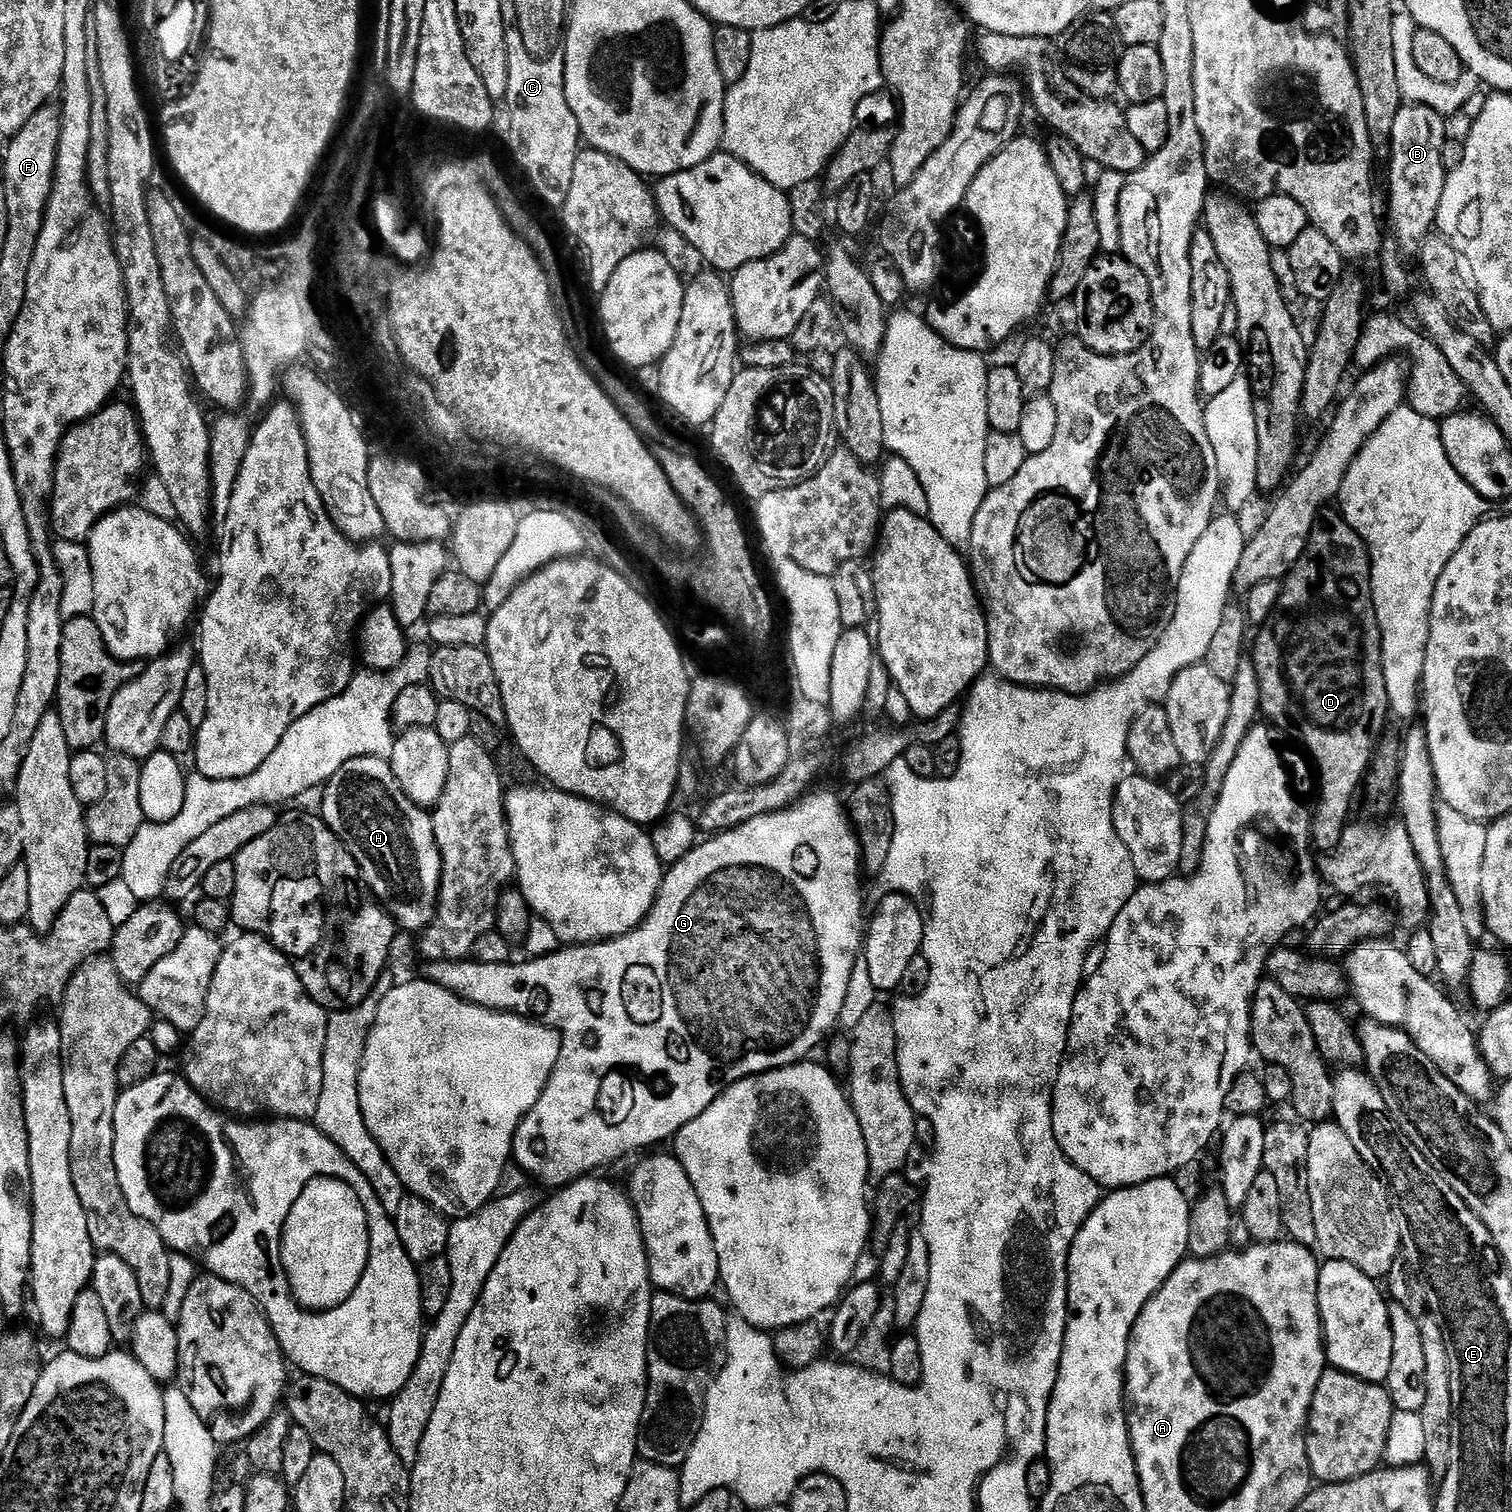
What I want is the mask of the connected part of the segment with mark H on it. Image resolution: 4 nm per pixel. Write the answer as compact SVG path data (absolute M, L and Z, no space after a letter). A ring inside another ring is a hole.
M382 756L354 758L323 785L322 819L360 867L367 891L386 909L401 929L419 934L436 919L436 899L440 893L440 851L434 838L432 817L403 792L392 773L389 761Z

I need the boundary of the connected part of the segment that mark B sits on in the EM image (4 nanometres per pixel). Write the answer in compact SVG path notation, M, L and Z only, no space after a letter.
M1411 103L1401 106L1398 110L1398 118L1394 118L1390 137L1392 161L1388 164L1388 224L1392 227L1392 236L1400 248L1410 247L1412 240L1416 240L1415 242L1427 240L1433 231L1446 179L1444 122L1446 122L1445 117L1435 112L1430 106Z

